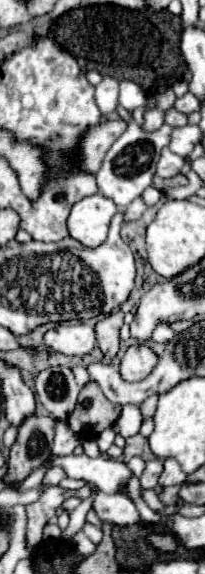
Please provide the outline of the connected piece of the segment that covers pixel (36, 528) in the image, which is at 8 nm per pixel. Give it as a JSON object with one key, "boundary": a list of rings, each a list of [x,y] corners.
{"boundary":[[[86,485],[80,491],[66,491],[62,487],[44,487],[40,493],[38,501],[26,505],[26,515],[28,515],[28,541],[32,545],[38,545],[42,541],[42,529],[44,525],[56,515],[60,505],[70,497],[78,495],[80,499],[86,499],[90,495],[90,487]]]}

